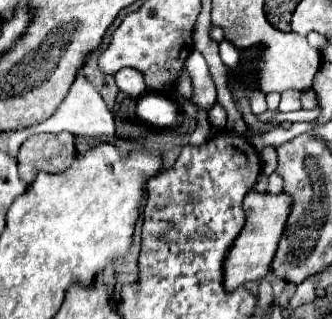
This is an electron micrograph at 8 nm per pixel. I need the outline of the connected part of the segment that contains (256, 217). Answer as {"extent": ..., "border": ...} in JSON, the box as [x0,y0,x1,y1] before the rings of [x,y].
{"extent":[224,189,290,293],"border":[[[252,189],[244,197],[244,213],[246,213],[246,223],[242,227],[242,233],[234,239],[224,261],[224,289],[228,293],[238,289],[240,285],[246,285],[248,281],[260,281],[262,277],[268,275],[270,261],[278,245],[278,237],[282,235],[282,229],[286,223],[286,213],[290,213],[288,197],[286,193],[266,195]]]}

